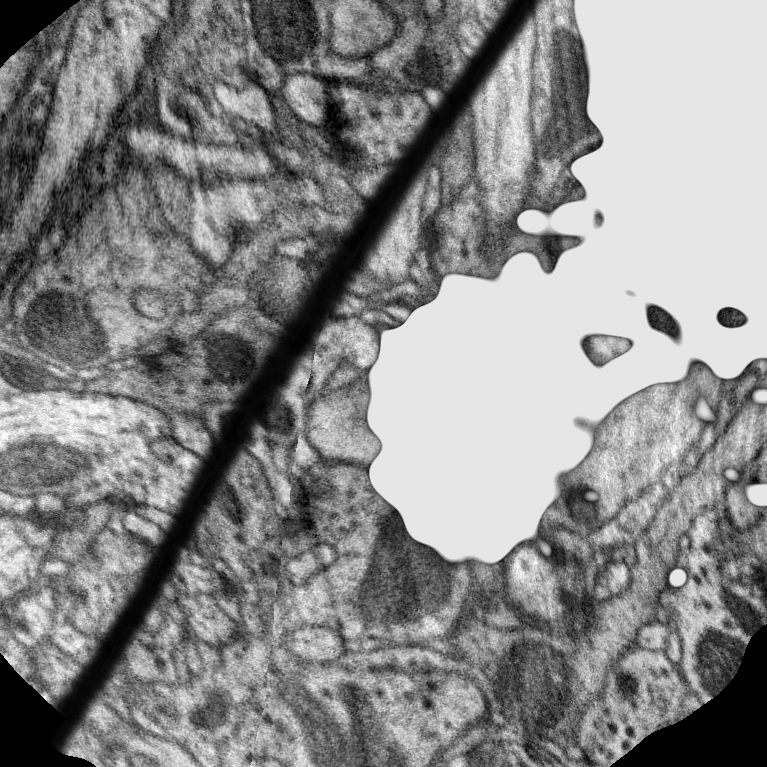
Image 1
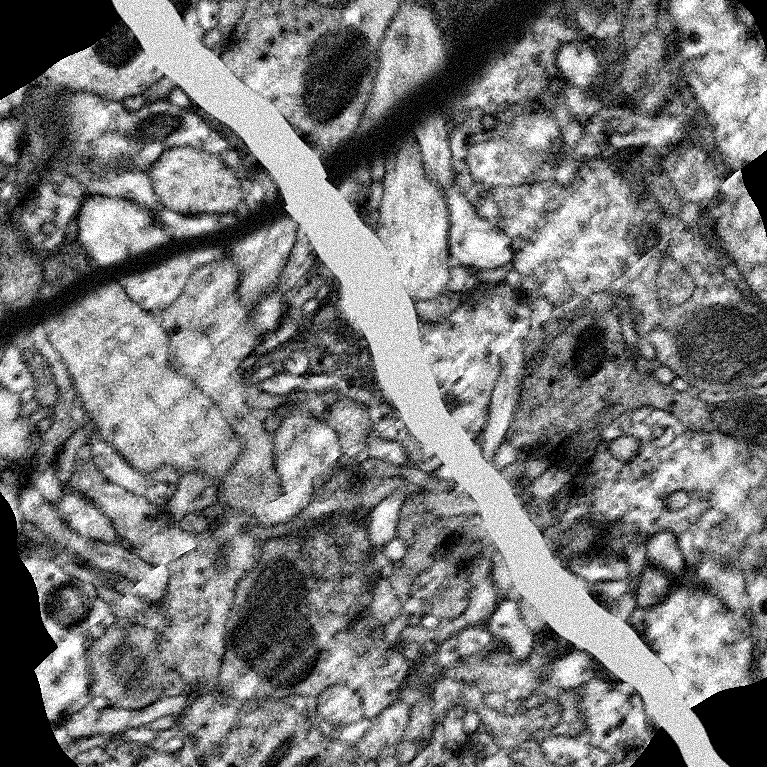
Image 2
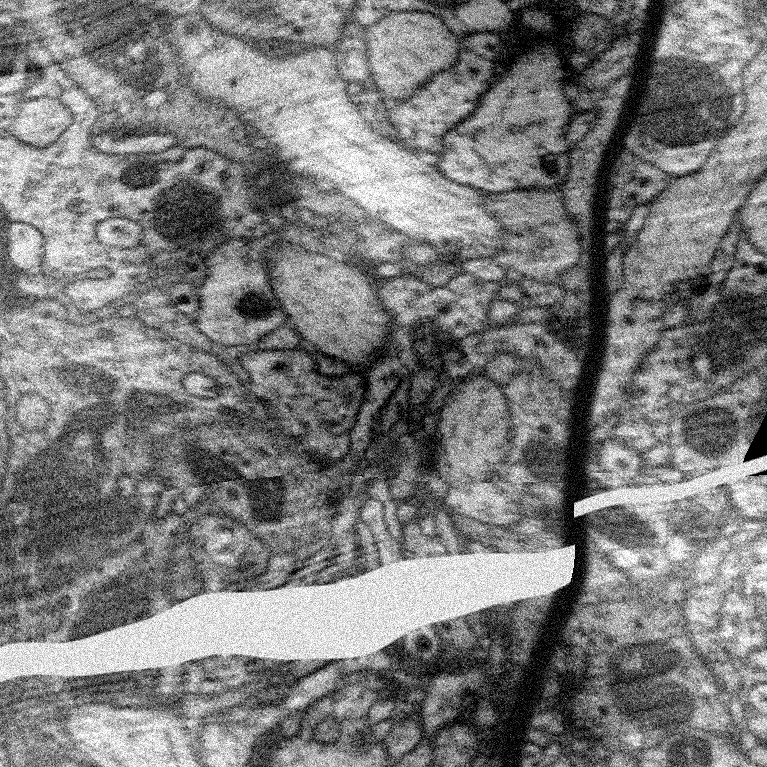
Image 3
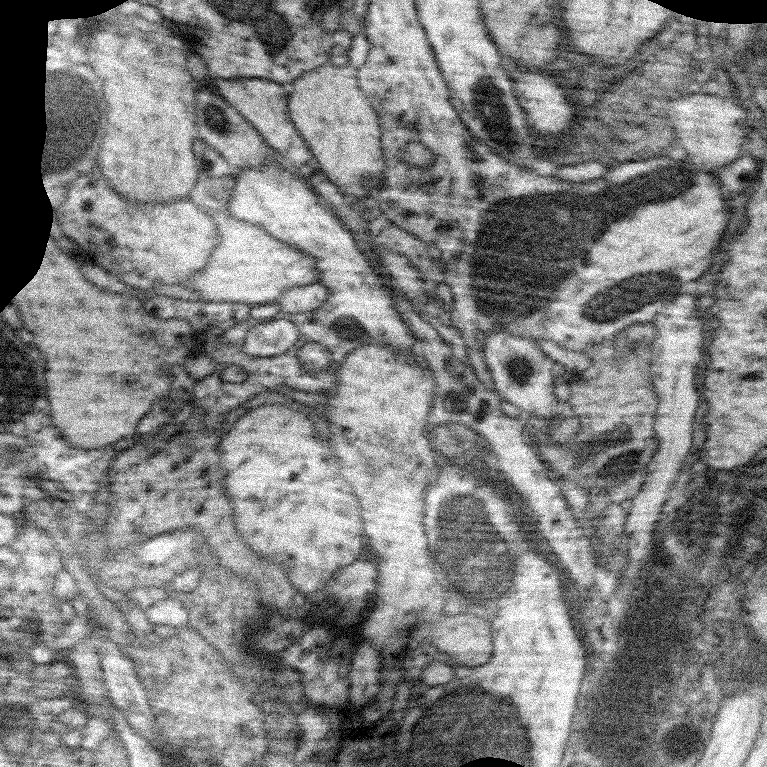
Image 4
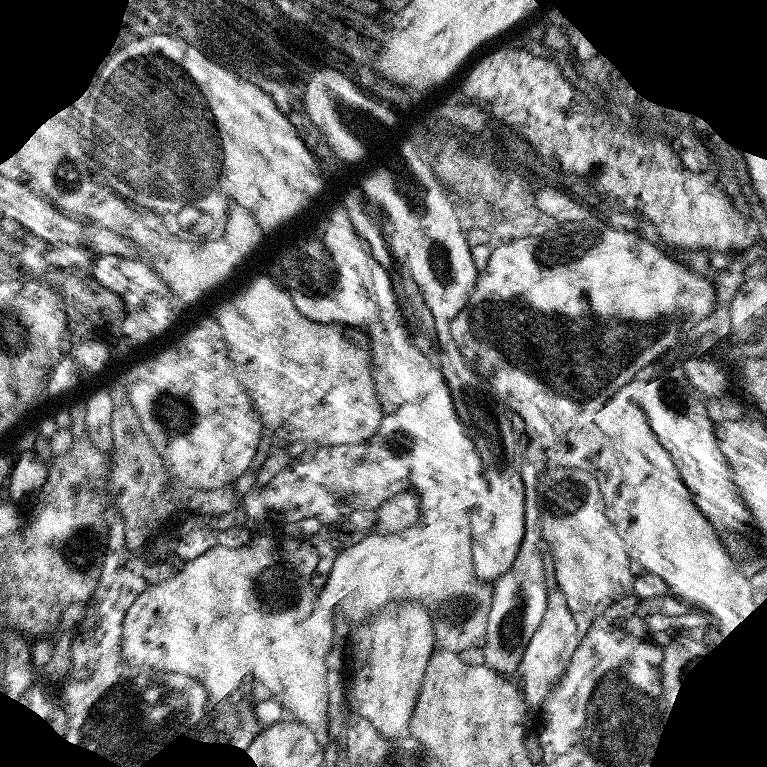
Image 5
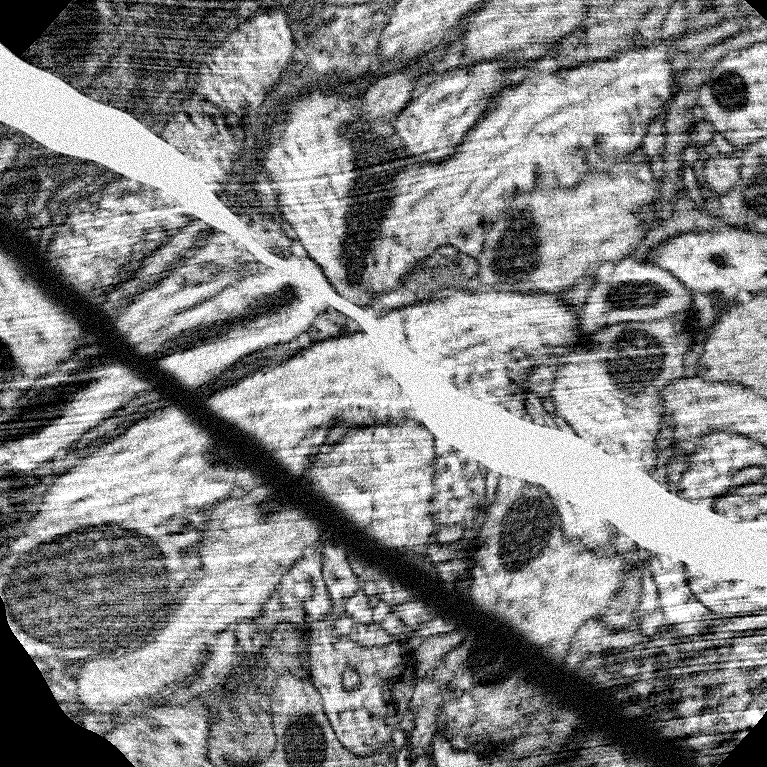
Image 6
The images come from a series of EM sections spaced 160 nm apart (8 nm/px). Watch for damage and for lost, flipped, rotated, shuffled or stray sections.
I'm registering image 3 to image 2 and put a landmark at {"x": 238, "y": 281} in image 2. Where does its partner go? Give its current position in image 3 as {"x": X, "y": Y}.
{"x": 454, "y": 210}

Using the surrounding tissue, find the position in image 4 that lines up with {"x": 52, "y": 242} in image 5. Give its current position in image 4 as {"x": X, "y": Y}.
{"x": 309, "y": 759}

